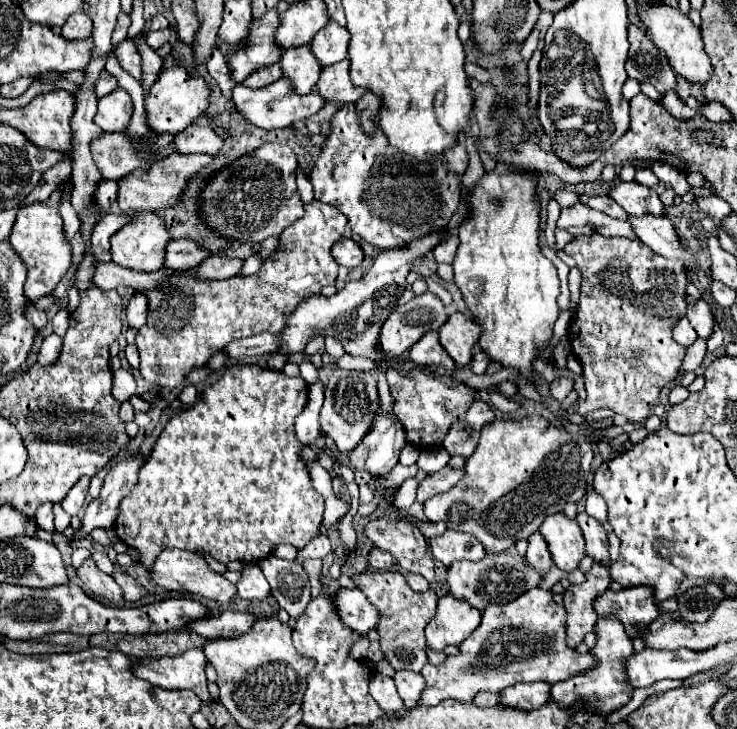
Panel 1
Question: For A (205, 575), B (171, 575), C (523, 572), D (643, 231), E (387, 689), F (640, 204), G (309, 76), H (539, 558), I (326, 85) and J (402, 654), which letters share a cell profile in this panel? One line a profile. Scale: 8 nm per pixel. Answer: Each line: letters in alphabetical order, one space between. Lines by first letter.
A B
C
D
E
F
G
H
I
J

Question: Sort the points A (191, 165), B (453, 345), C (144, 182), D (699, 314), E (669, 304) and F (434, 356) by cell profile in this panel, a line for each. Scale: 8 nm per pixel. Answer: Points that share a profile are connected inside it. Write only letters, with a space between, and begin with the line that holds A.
A C
B
D
E
F

